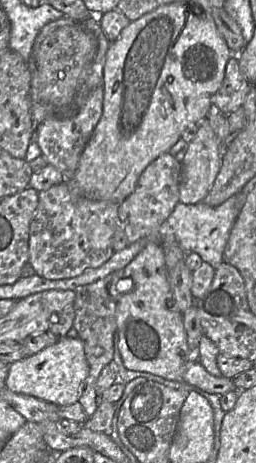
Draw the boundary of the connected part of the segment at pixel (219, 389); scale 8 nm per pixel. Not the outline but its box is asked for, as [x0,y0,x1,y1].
[182,361,240,395]

